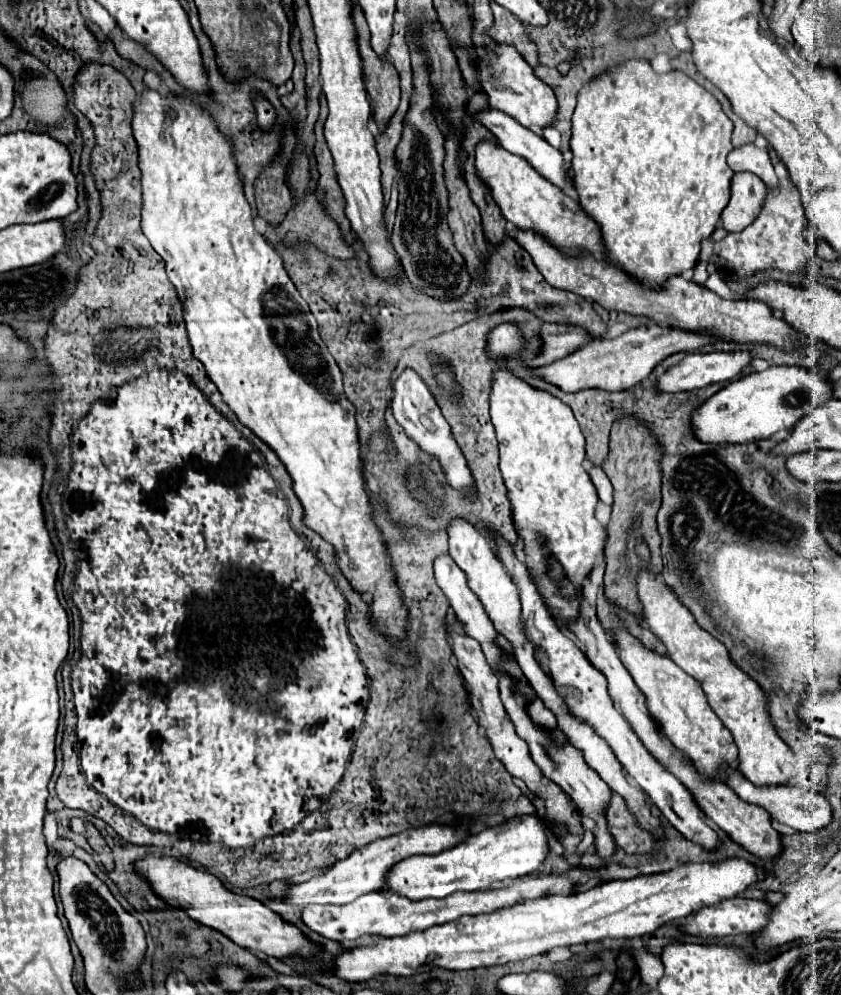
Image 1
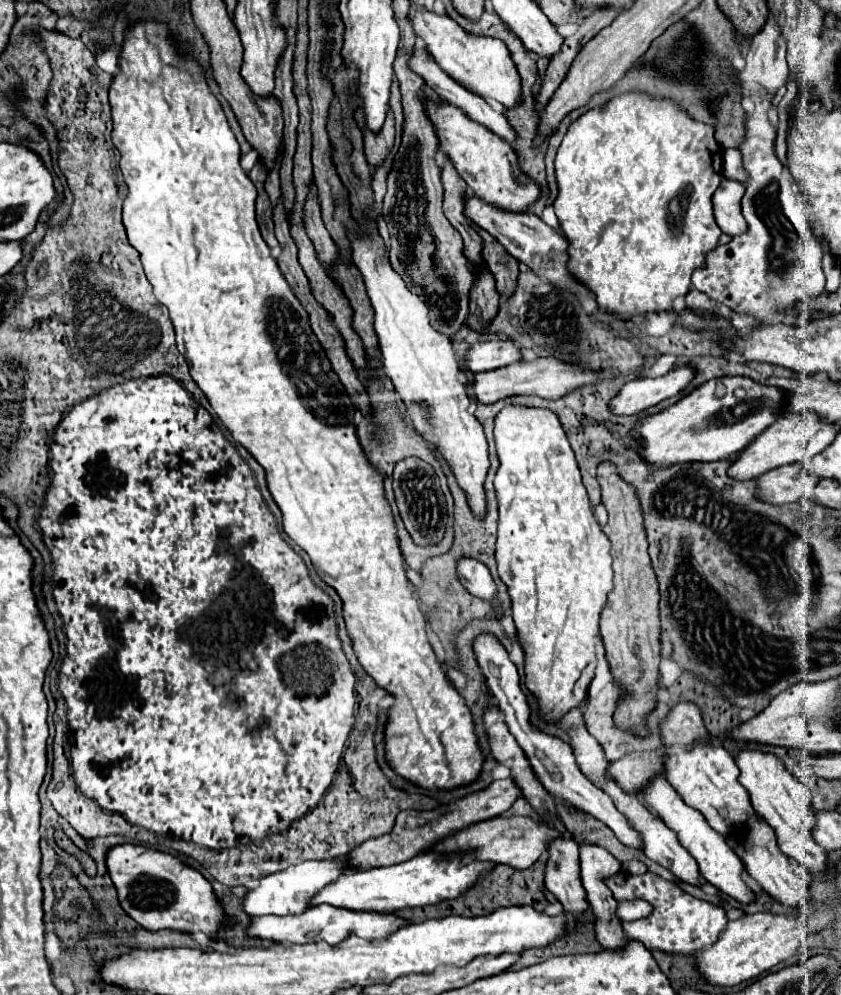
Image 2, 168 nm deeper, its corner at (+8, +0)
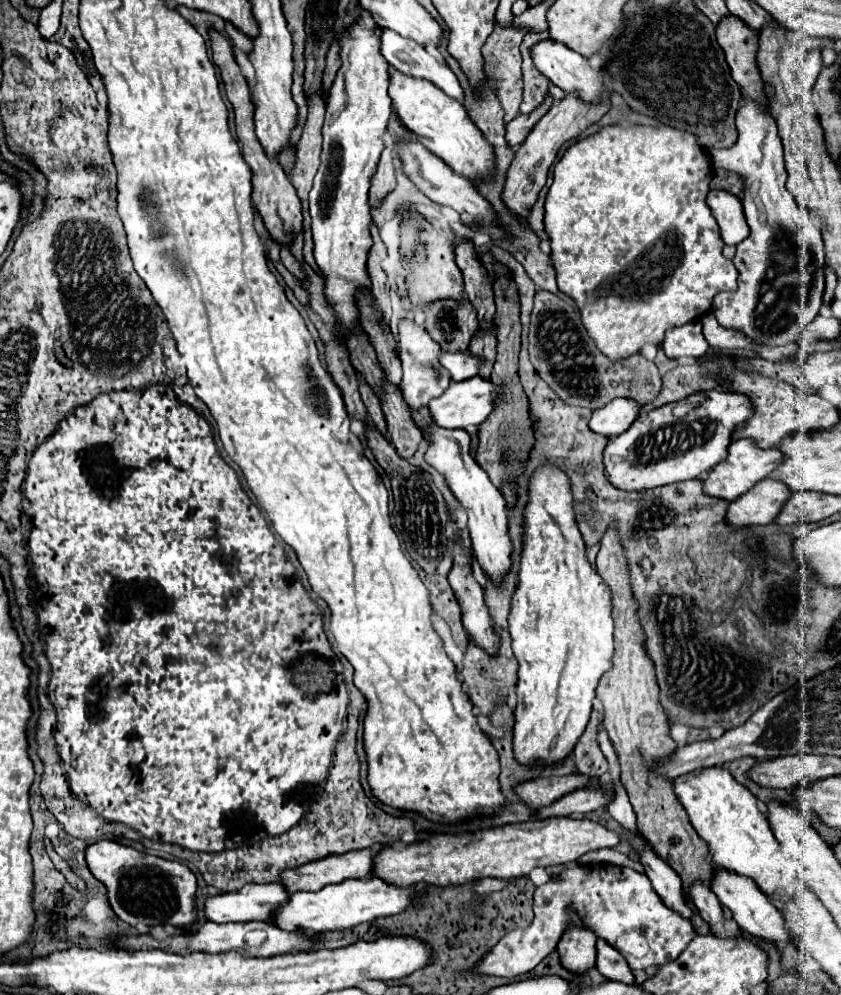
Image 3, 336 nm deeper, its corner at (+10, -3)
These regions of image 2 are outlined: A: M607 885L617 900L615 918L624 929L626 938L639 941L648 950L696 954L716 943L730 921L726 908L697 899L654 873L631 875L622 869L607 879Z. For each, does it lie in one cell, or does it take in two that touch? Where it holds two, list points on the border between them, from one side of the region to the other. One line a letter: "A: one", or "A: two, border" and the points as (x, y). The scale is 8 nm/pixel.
A: two, border (617, 900), (641, 897), (646, 899), (653, 907), (647, 916), (627, 921), (622, 926)

